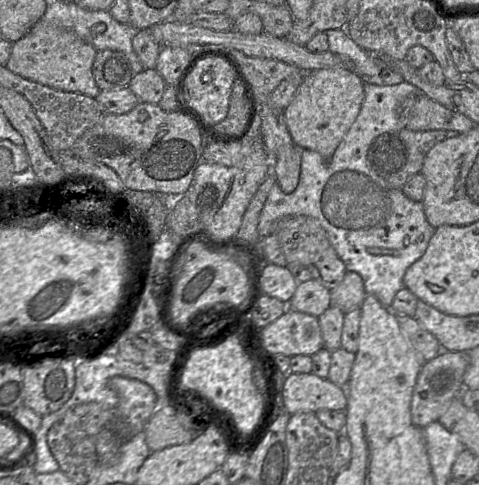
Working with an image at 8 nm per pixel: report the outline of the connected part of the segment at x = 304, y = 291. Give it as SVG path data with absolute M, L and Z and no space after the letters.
M316 279L299 283L288 308L319 317L331 307L330 290Z

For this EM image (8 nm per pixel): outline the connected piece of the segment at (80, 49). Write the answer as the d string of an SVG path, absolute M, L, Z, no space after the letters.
M40 19L27 34L12 44L5 66L14 74L42 85L96 98L100 93L92 73L96 53L92 45L80 39L73 31Z

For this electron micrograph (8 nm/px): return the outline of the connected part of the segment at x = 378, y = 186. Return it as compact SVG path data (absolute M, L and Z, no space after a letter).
M407 82L391 86L364 84L360 112L330 162L327 163L317 152L301 150L297 188L285 194L275 183L258 221L262 238L274 233L275 222L285 216L303 215L316 219L345 264L346 271L358 273L366 293L374 295L387 308L390 308L396 293L405 287L403 277L406 270L425 254L436 228L427 221L422 201L413 201L402 190L390 188L371 168L367 154L378 136L403 128L398 107L414 94L424 93Z

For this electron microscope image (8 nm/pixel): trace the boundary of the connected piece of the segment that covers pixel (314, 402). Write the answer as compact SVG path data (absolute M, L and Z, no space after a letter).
M312 372L287 373L282 397L284 410L290 414L320 409L345 411L347 406L345 387Z

